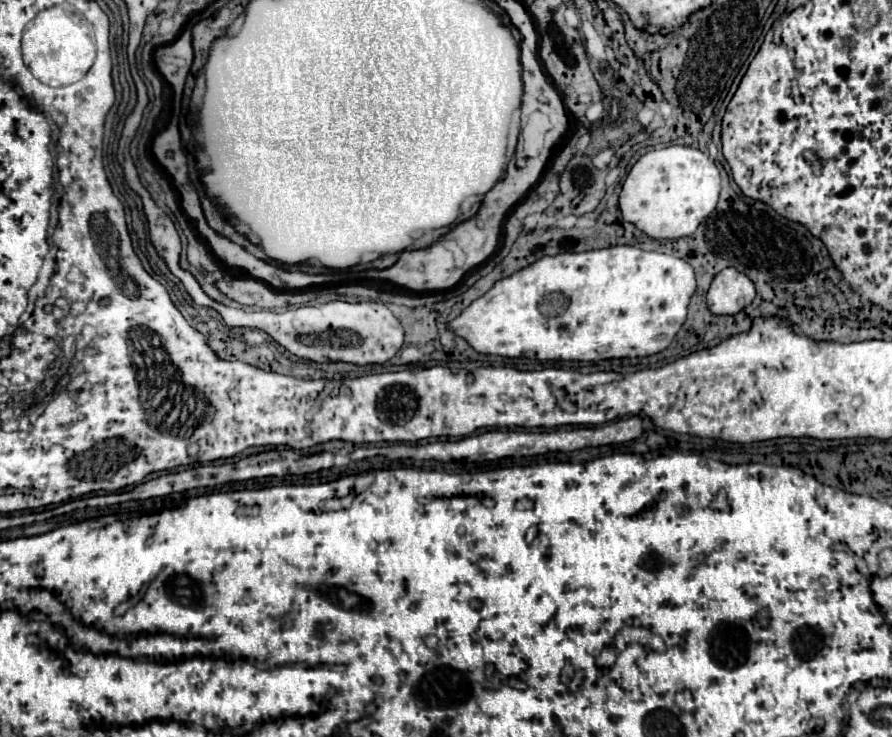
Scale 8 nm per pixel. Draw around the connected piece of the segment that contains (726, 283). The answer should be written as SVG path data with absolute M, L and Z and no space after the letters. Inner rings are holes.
M733 267L719 271L707 293L707 305L713 315L735 315L751 305L753 299L753 281Z

